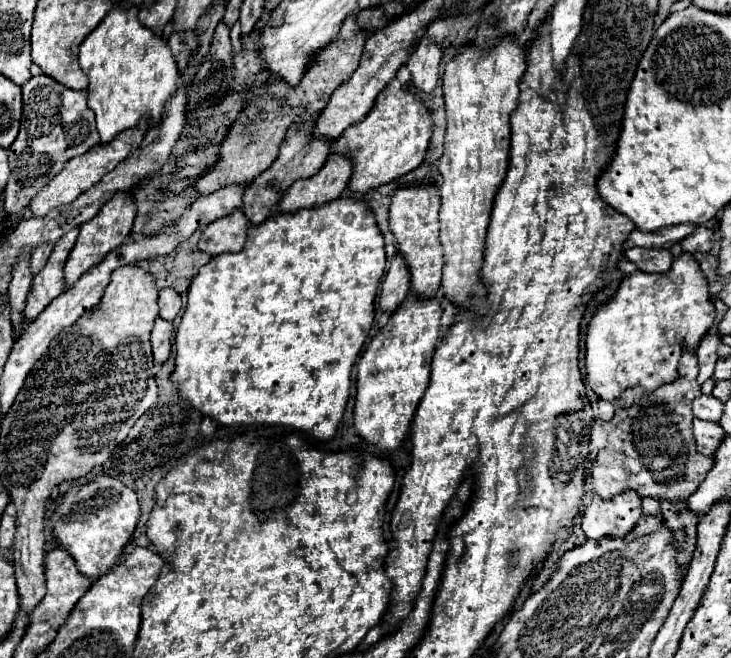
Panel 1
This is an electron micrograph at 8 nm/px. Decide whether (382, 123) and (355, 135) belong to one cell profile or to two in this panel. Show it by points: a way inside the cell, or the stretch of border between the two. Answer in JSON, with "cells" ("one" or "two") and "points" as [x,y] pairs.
{"cells":"one","points":[[368,133],[361,140],[354,136]]}

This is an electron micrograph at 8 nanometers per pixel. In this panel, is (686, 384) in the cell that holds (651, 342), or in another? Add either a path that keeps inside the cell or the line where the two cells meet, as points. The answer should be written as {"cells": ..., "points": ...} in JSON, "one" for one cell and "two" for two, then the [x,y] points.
{"cells":"two","points":[[645,397],[650,397],[654,390],[657,390],[660,386],[665,386],[677,380],[679,376],[678,366],[682,354],[685,351],[695,351]]}

